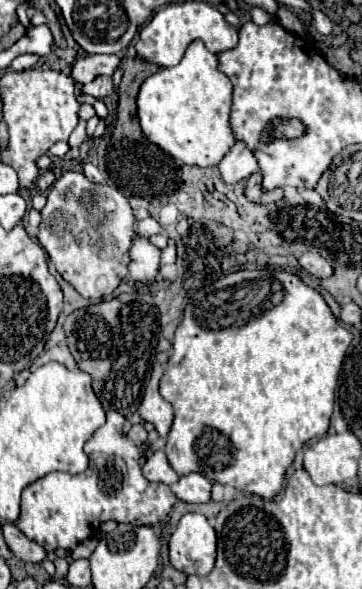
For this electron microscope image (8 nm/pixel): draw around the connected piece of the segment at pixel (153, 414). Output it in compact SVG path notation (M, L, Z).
M154 363L152 375L150 375L150 383L148 383L144 399L142 399L140 407L138 407L138 413L142 415L144 421L152 423L162 437L166 437L170 427L172 427L172 421L174 421L174 409L158 393L158 381L160 381L162 373L164 373L164 365Z

